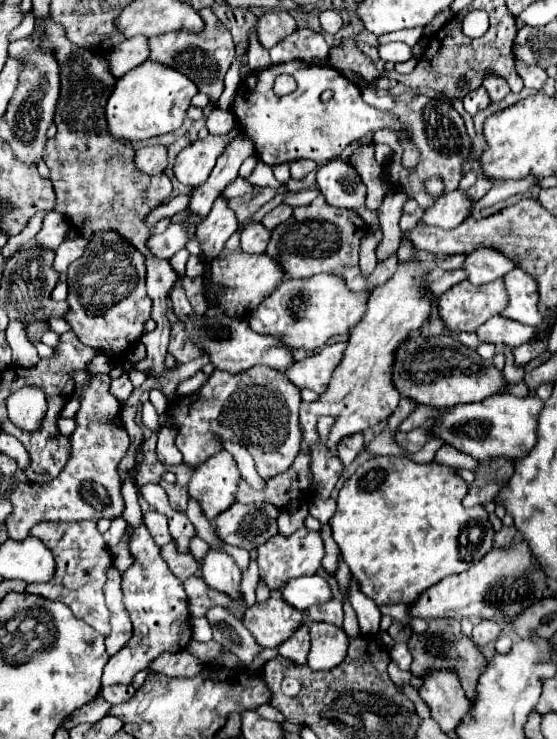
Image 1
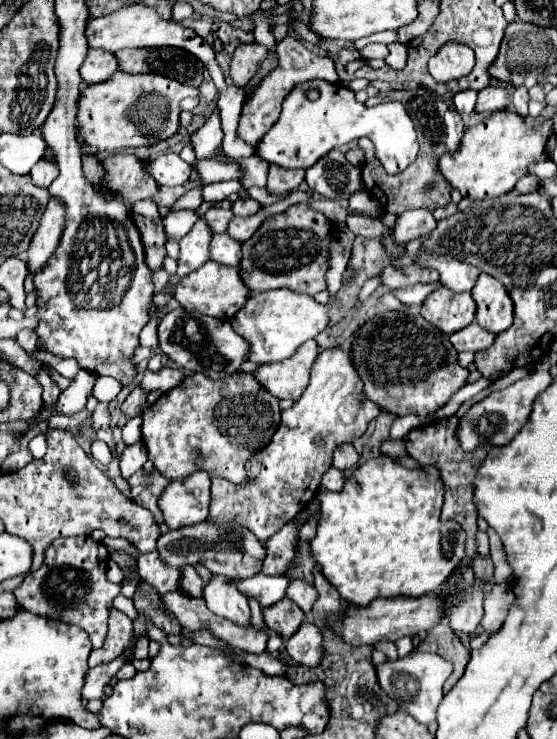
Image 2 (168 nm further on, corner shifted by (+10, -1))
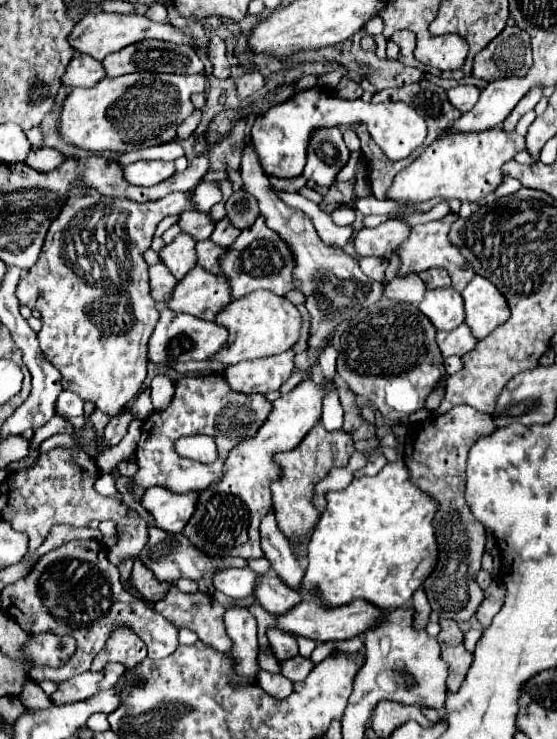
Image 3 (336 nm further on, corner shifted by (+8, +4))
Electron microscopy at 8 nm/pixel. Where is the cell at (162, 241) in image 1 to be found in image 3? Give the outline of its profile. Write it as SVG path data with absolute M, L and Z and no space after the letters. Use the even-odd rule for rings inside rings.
M202 181L202 183L194 189L192 199L194 199L198 211L206 213L206 211L210 211L212 205L216 205L216 203L222 201L222 191L220 191L218 183L206 183L206 181Z

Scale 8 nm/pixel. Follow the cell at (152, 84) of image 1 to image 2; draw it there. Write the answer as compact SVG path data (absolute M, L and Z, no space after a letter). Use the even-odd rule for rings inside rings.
M116 72L108 80L82 90L78 108L80 138L94 150L110 152L134 146L152 146L176 134L180 102L188 96L198 96L198 88L188 88L160 74Z

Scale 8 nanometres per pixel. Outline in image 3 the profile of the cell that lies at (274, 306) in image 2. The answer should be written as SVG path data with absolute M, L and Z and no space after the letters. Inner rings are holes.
M254 291L248 293L236 301L230 301L214 319L214 323L222 325L228 331L226 345L212 355L212 361L218 361L222 365L234 365L246 359L258 359L258 357L270 357L280 355L288 351L300 335L302 315L288 299L278 297L270 291Z

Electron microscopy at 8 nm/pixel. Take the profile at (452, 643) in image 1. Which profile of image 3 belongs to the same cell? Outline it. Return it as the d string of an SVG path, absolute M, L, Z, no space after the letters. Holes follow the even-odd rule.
M440 619L442 631L438 635L438 643L442 647L440 657L448 663L448 681L446 687L450 693L456 693L472 665L472 653L468 653L464 649L464 633L460 631L460 627L450 621L450 619Z

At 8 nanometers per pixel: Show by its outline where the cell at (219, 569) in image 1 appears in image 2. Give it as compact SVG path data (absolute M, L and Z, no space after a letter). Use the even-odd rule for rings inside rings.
M212 574L210 582L204 586L204 600L208 608L222 618L228 618L236 624L250 622L250 608L246 596L238 590L236 582L228 576Z

